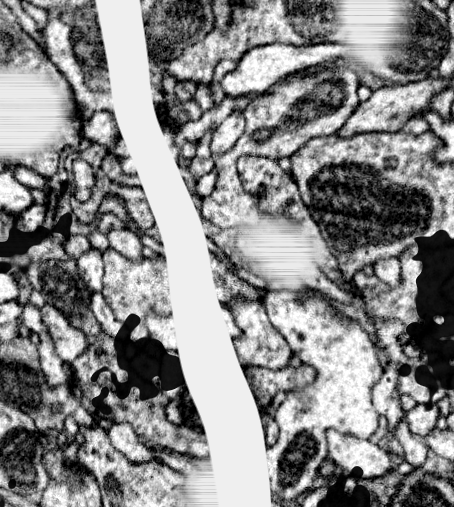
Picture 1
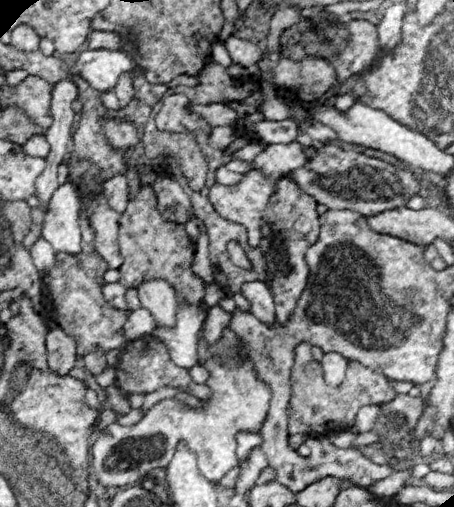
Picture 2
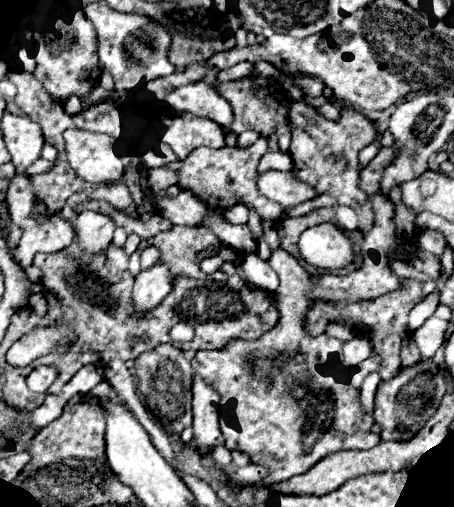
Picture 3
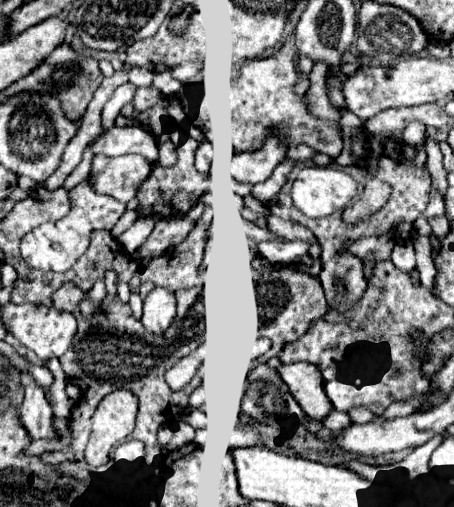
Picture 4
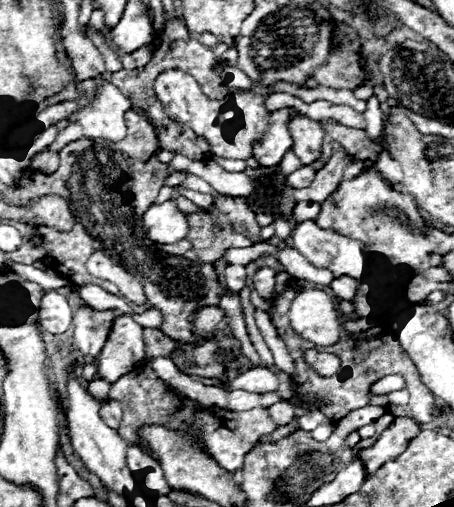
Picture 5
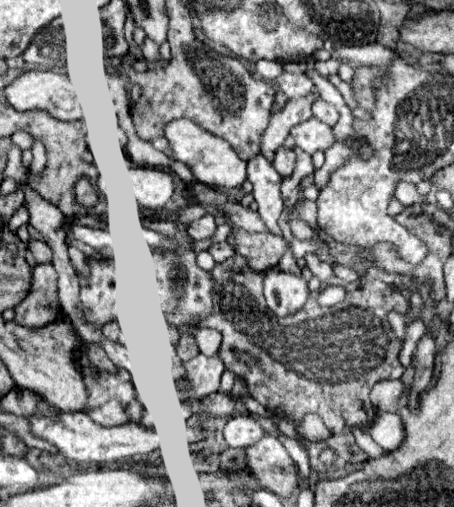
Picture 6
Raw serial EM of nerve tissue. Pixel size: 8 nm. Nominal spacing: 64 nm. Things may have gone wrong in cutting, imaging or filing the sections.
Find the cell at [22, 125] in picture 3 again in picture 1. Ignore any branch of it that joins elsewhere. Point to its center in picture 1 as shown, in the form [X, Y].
[4, 193]

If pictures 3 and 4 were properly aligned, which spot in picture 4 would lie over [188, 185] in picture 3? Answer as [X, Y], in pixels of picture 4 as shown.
[145, 218]

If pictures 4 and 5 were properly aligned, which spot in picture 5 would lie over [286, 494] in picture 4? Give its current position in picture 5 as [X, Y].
[15, 380]

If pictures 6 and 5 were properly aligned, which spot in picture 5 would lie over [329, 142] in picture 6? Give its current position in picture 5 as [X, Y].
[301, 133]

